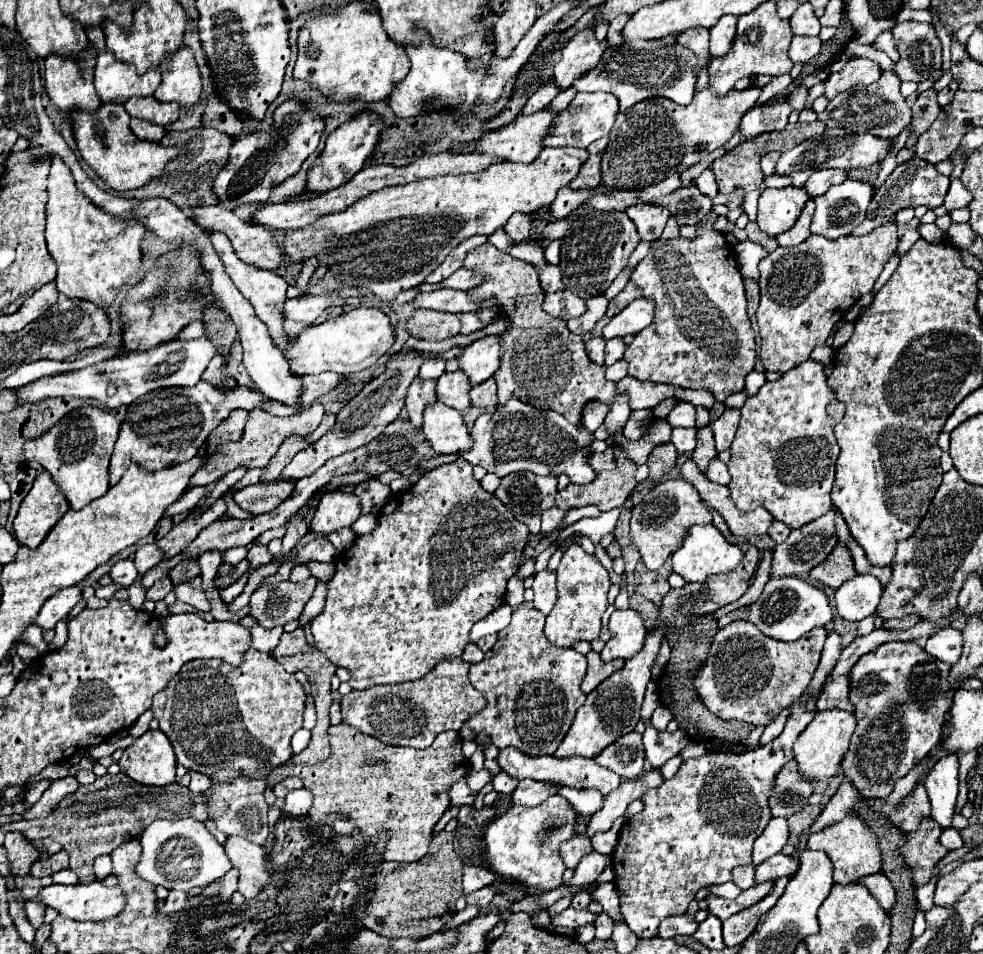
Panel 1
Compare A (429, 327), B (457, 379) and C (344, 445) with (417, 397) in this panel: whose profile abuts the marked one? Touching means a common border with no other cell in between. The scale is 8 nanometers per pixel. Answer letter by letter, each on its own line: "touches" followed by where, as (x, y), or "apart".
A: apart
B: touches (435, 390)
C: touches (407, 388)

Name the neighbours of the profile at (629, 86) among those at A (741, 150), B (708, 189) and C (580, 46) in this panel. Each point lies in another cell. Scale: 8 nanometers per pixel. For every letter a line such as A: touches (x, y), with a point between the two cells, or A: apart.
A: apart
B: apart
C: touches (591, 68)

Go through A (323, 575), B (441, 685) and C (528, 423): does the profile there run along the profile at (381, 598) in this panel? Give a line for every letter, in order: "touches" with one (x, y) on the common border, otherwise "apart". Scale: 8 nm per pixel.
A: touches (333, 574)
B: touches (407, 680)
C: touches (466, 460)

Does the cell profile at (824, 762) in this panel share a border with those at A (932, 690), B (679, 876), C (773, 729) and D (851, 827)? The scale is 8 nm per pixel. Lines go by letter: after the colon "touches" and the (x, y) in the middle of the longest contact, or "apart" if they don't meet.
A: touches (850, 739)
B: touches (800, 734)
C: apart
D: apart

